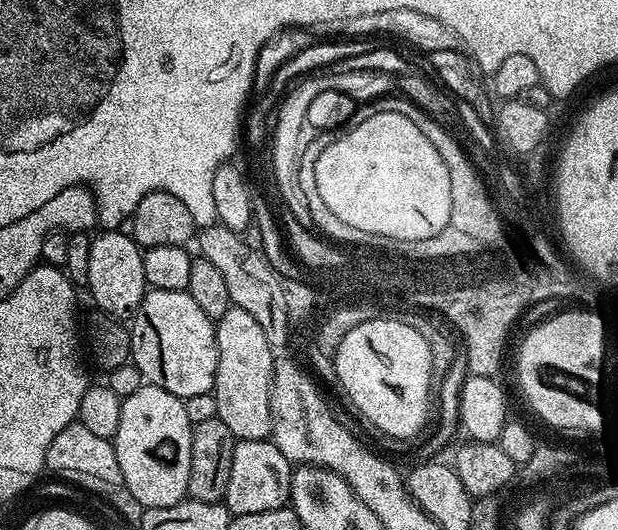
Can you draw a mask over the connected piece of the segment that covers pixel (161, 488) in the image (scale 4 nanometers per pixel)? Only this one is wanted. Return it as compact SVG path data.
M144 385L122 400L120 429L116 429L112 442L116 461L120 461L122 487L130 490L140 505L167 507L187 498L193 432L183 400L168 389Z

